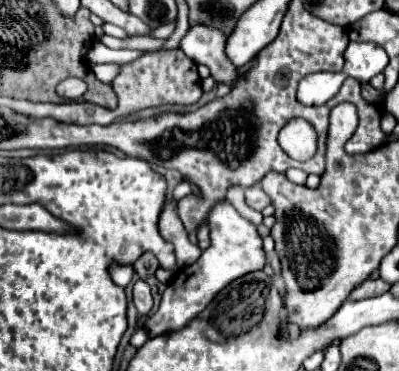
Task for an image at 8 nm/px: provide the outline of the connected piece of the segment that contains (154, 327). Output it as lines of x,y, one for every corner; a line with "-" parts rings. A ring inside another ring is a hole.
218,203
210,211
210,247
202,253
202,257
180,271
176,271
174,281
166,287
162,295
162,303
156,311
156,315
146,317
142,323
142,329
146,329
148,337
154,339
158,335
174,333
186,327
194,317
198,317
200,311
206,309
206,305
216,297
220,289
230,285
240,275
248,275
250,271
262,271
266,265
266,253
262,249
262,237
256,231
256,225
252,225
248,219
244,219
230,203

